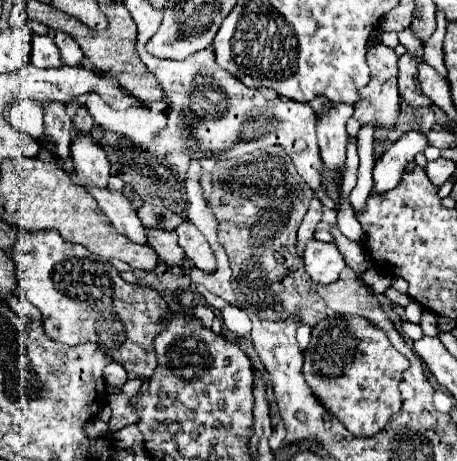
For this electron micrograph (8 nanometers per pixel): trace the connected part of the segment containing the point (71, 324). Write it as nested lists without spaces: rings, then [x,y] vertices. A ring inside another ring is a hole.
[[[58,230],[46,232],[18,232],[14,246],[14,264],[16,264],[16,294],[24,296],[32,306],[42,312],[44,330],[56,342],[66,342],[70,346],[80,342],[98,342],[106,348],[116,362],[120,362],[128,372],[134,370],[138,376],[149,379],[157,366],[154,338],[166,326],[166,316],[170,312],[166,300],[160,292],[144,288],[138,284],[128,284],[120,278],[118,270],[100,256],[88,252],[80,244],[70,244],[62,240]]]

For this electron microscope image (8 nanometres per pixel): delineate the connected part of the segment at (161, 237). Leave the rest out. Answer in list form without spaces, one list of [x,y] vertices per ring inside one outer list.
[[[144,228],[144,232],[146,232],[146,238],[148,238],[148,244],[158,252],[160,260],[170,264],[170,266],[180,268],[184,252],[178,246],[176,232],[174,230],[162,230],[162,228],[156,228],[156,230],[154,228]]]

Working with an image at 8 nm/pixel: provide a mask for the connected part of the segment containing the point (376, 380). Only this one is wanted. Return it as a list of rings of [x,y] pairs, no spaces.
[[[330,314],[328,318],[320,320],[312,328],[312,338],[308,348],[304,350],[304,380],[314,390],[318,400],[324,408],[328,408],[336,418],[346,426],[348,432],[360,438],[368,438],[378,434],[392,414],[402,408],[402,398],[398,384],[402,380],[404,370],[408,368],[408,358],[400,354],[388,340],[386,332],[374,328],[364,316],[338,316]]]

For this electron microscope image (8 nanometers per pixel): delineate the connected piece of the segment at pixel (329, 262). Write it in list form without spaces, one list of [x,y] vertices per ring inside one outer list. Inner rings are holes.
[[[310,240],[304,248],[304,268],[316,284],[332,284],[346,268],[336,244]]]

